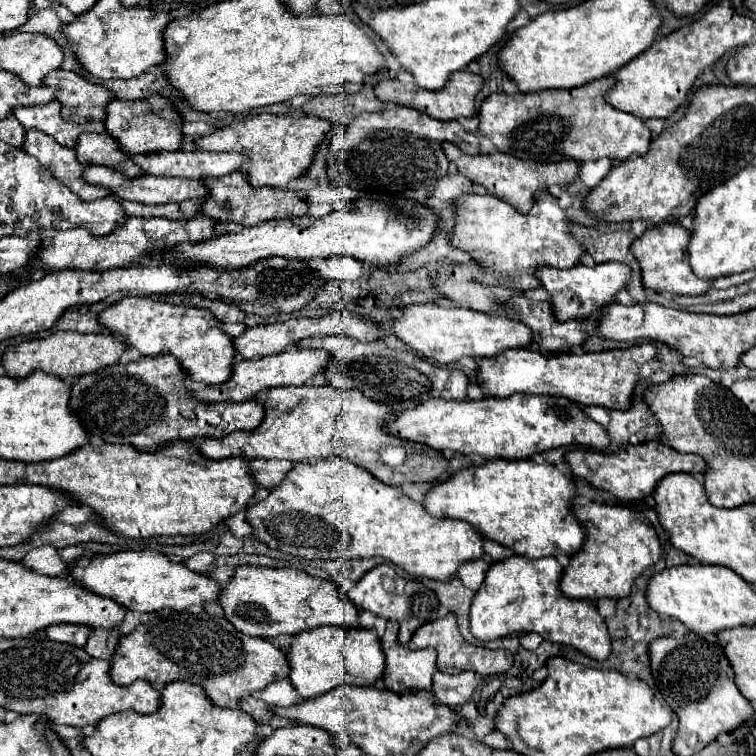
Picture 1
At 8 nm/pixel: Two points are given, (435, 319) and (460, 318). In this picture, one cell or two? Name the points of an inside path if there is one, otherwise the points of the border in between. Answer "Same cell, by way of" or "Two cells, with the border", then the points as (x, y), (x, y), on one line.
Same cell, by way of (447, 315)

